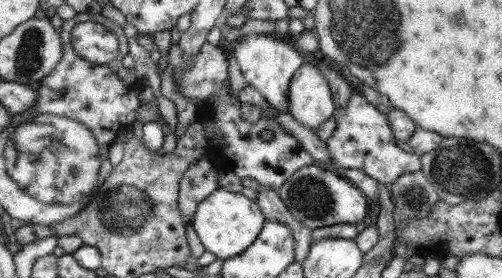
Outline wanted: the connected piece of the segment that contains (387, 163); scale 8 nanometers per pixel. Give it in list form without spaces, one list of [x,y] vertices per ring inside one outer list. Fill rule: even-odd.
[[[357,90],[352,91],[342,107],[336,107],[332,116],[335,128],[325,144],[335,168],[360,170],[385,186],[395,182],[402,174],[420,170],[419,155],[415,152],[407,153],[395,145],[386,116],[365,101]]]

